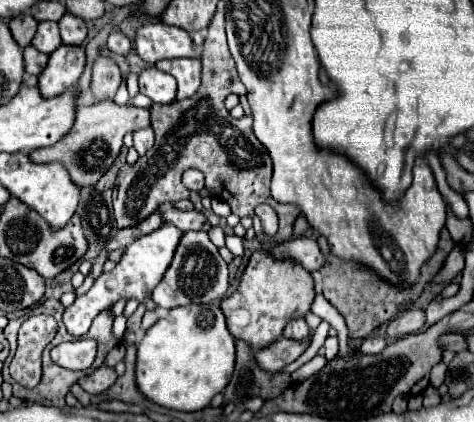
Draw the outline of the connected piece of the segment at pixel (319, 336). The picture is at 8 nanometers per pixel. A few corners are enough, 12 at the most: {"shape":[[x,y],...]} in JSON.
{"shape":[[321,322],[313,332],[313,342],[309,346],[311,354],[323,346],[329,324]]}

